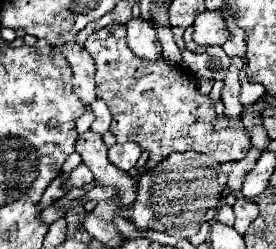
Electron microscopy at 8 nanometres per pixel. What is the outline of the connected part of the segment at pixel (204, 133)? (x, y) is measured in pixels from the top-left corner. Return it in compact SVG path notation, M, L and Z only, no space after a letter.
M112 24L94 32L84 48L92 54L96 64L96 96L104 100L112 112L110 132L116 136L116 142L136 142L142 150L148 152L146 170L152 170L158 162L162 162L172 152L202 152L216 162L232 162L242 160L250 150L250 134L242 124L242 118L218 116L214 110L214 102L200 94L196 78L184 72L178 66L168 64L166 60L142 60L134 56L126 44L126 28L122 24Z

